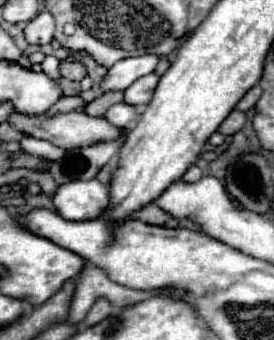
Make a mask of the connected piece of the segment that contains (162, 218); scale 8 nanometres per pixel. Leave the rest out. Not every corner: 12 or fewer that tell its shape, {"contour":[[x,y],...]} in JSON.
{"contour":[[155,204],[141,208],[133,218],[145,224],[177,228],[177,218]]}

